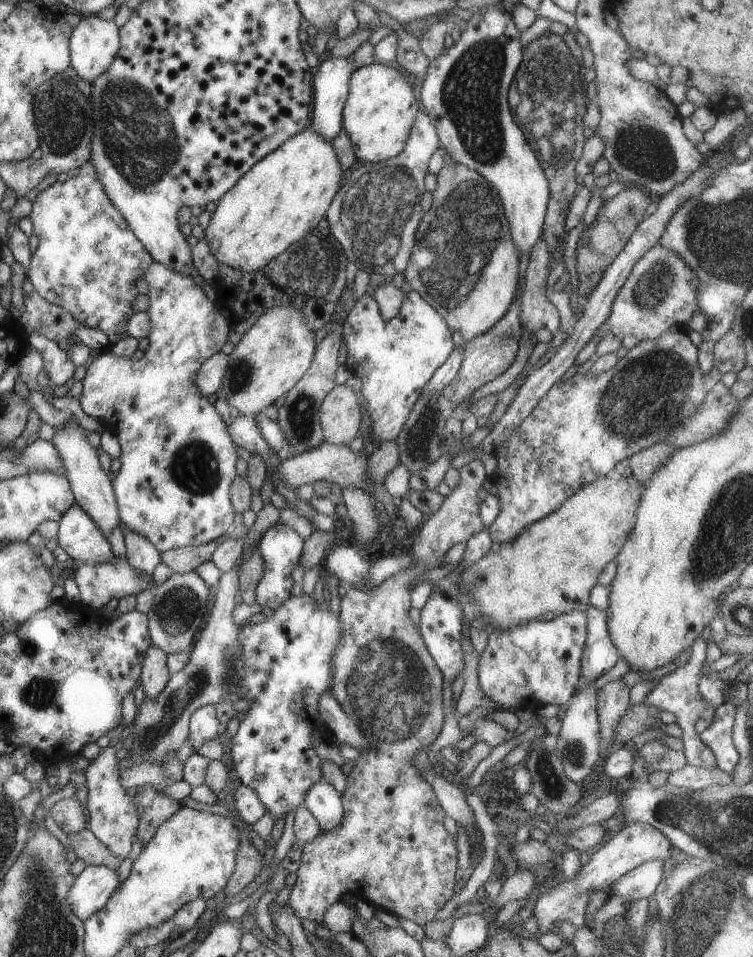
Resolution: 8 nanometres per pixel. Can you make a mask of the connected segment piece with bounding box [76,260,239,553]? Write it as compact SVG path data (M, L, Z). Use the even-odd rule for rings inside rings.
M152 260L151 264L147 266L145 274L142 277L147 283L146 296L148 297L148 307L145 310L147 314L147 320L149 322L149 333L147 334L147 340L149 346L143 356L134 363L130 359L121 358L121 356L113 356L109 349L104 349L100 352L89 365L85 366L85 376L82 378L80 395L76 396L79 400L79 406L81 411L85 415L95 417L101 420L106 420L107 414L118 414L118 430L115 437L120 445L119 462L121 466L117 474L111 475L111 486L118 510L118 522L127 526L129 530L141 534L145 540L148 540L158 553L167 552L167 550L175 550L177 548L185 546L199 546L209 542L209 540L215 540L223 534L227 534L231 528L233 517L235 513L230 504L230 486L235 478L235 462L238 459L239 450L229 440L229 434L225 430L225 424L221 420L221 416L217 413L217 410L213 407L213 404L207 400L205 396L201 396L193 384L195 380L195 372L201 364L208 360L213 354L217 353L226 342L226 337L230 330L225 324L223 316L221 316L219 310L215 307L213 302L209 301L205 296L202 288L199 288L187 274L179 274L175 270L169 270L165 266L161 266L159 262Z

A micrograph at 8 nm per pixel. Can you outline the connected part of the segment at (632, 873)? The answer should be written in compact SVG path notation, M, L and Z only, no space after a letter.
M653 858L635 866L613 882L608 895L621 896L630 902L647 899L663 879L663 860Z

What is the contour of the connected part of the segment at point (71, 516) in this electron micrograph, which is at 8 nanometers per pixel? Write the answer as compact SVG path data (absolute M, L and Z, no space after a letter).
M75 503L59 518L59 548L81 564L113 564L117 560L107 536Z

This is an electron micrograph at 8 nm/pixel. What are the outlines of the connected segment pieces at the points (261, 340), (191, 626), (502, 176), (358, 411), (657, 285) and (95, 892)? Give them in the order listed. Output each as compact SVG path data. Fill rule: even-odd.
M287 304L267 308L255 324L241 335L227 356L220 388L229 407L247 417L262 414L267 406L285 395L303 376L313 360L316 346L315 331L307 326L301 310Z
M197 572L172 573L163 584L153 589L153 604L147 613L147 630L151 646L159 648L163 654L183 652L192 648L199 626L203 622L206 600L209 594L205 582Z
M485 6L479 14L471 14L465 21L465 28L451 48L442 49L439 56L428 62L427 74L421 82L418 102L429 122L433 124L439 143L455 163L477 172L485 178L494 190L497 190L501 200L501 210L509 226L511 242L515 244L518 255L531 252L533 244L539 240L546 214L548 202L548 183L544 172L539 167L539 162L533 150L527 146L525 136L515 126L511 110L507 102L509 84L513 82L515 70L521 62L521 33L511 22L511 16L501 12L496 6Z
M345 385L327 392L319 406L322 436L327 444L347 446L358 435L363 410L359 395Z
M654 245L631 268L629 276L611 304L611 312L595 330L593 337L602 332L602 336L615 336L620 341L627 335L641 341L657 338L672 325L685 330L691 314L697 310L697 284L699 281L695 278L693 270L687 268L675 252Z
M86 865L67 890L67 904L79 920L85 921L105 905L117 886L120 883L116 870L107 866Z

